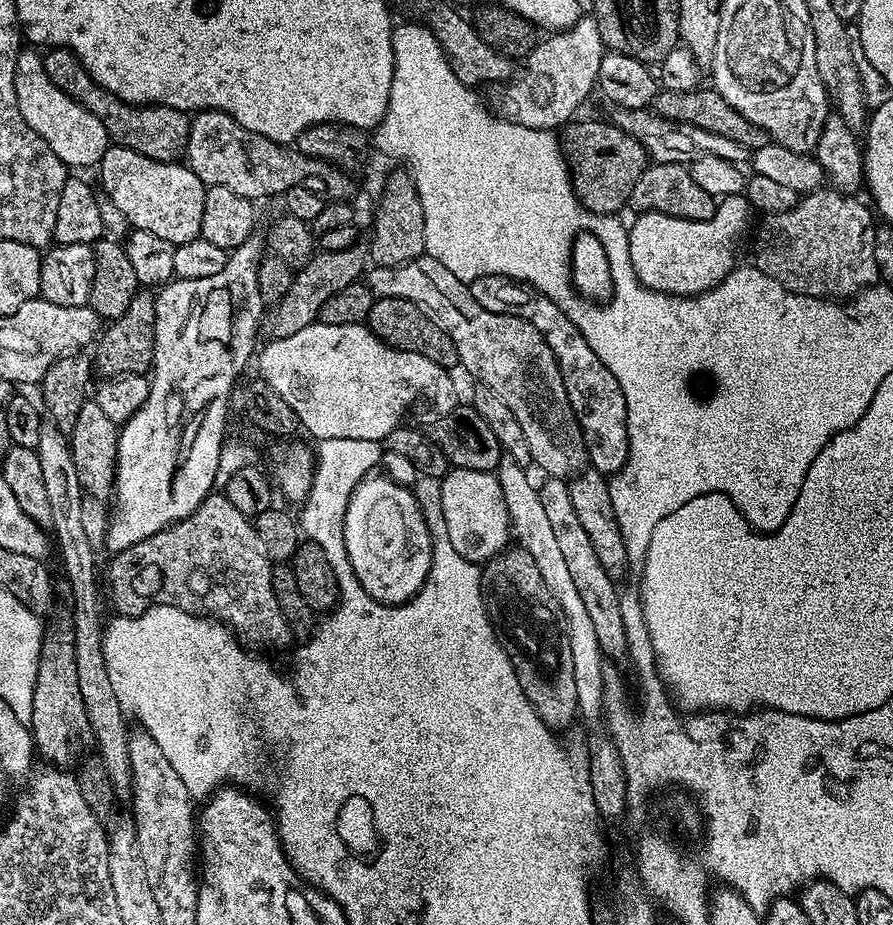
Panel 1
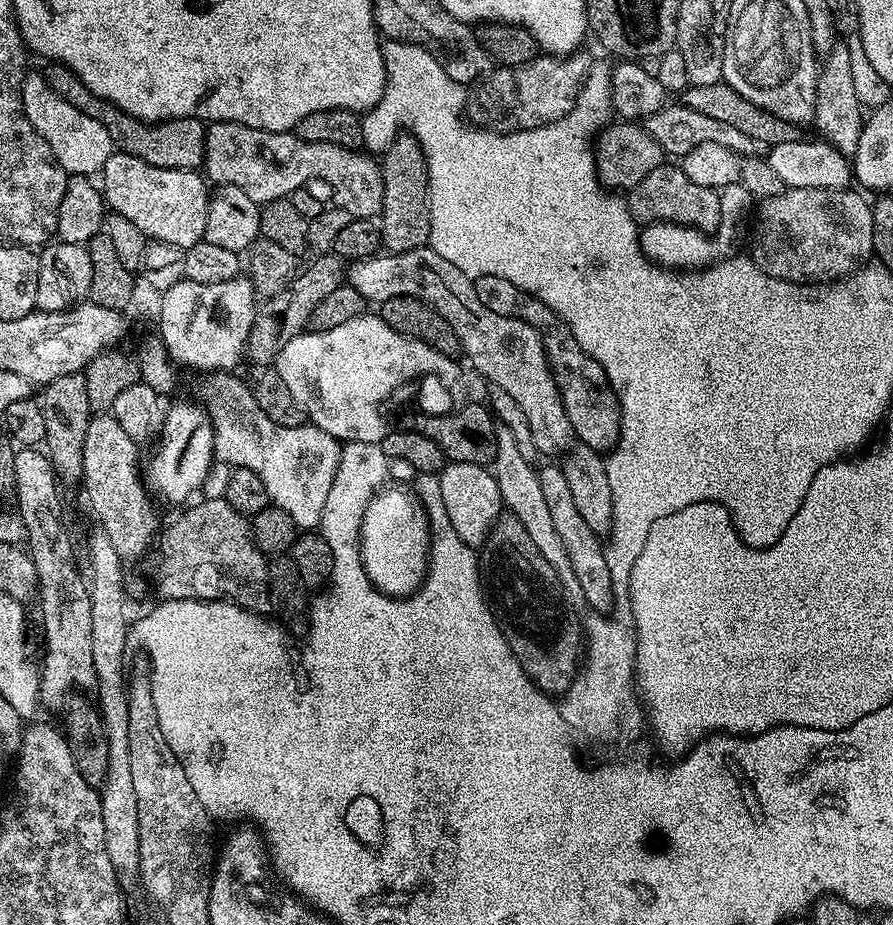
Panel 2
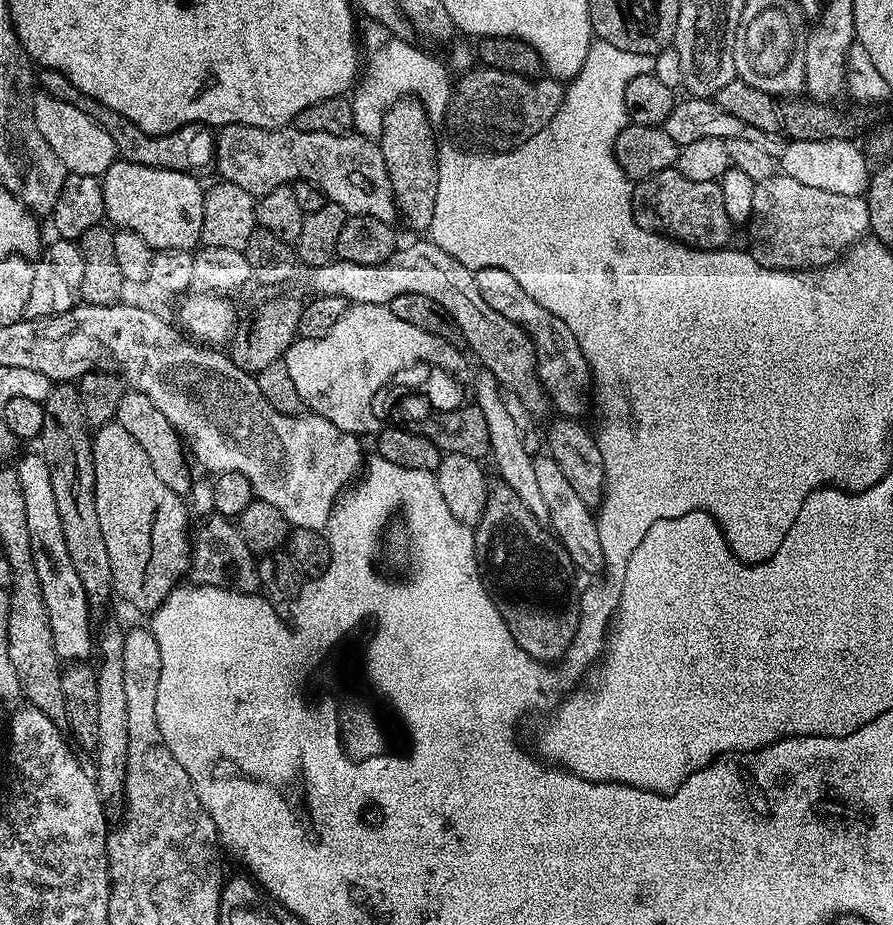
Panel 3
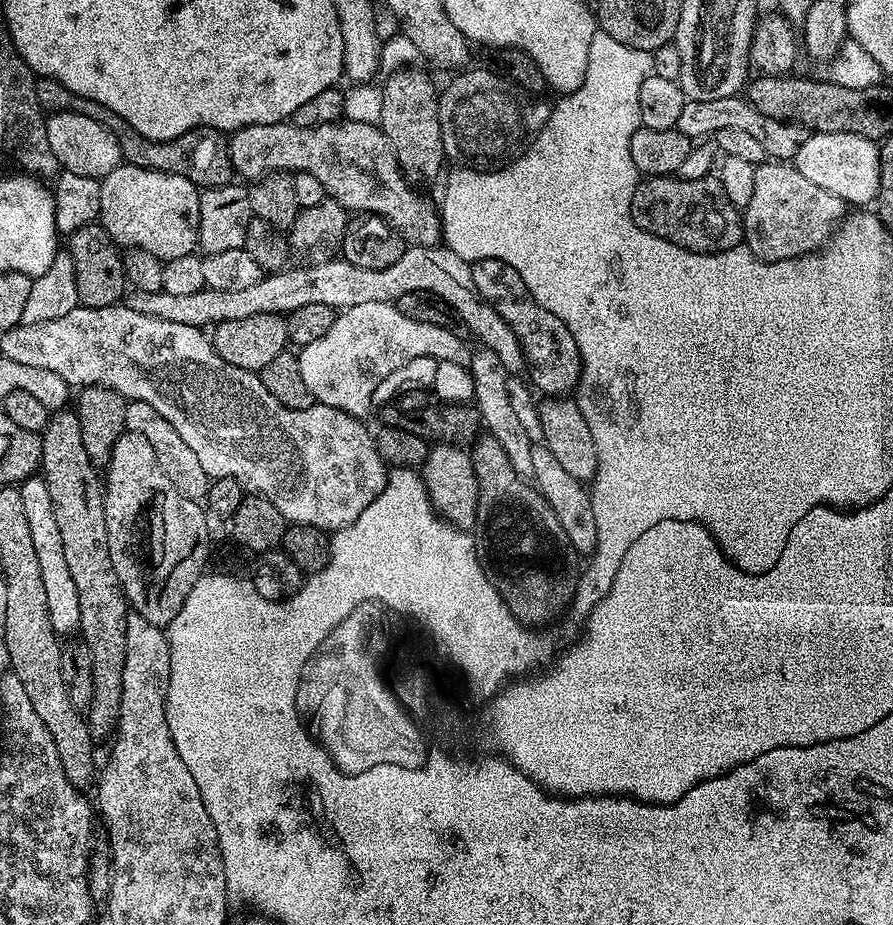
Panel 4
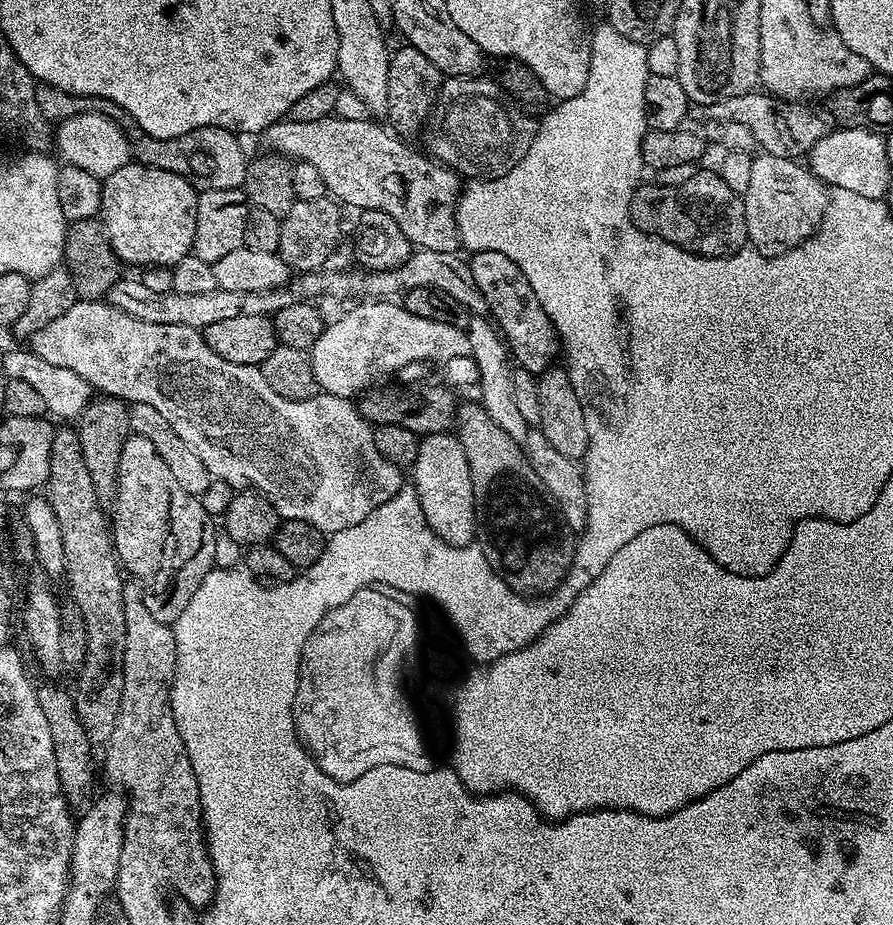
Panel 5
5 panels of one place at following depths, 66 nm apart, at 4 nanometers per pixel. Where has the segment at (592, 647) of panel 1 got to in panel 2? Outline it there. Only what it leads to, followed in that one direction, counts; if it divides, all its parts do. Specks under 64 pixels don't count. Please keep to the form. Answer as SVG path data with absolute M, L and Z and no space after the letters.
M503 426L497 427L496 437L498 438L498 454L490 468L498 482L503 507L511 516L518 518L518 522L522 522L522 526L526 528L526 534L530 534L534 546L538 546L538 550L541 551L545 564L556 571L563 599L567 600L573 609L583 609L585 603L582 586L578 586L578 578L574 578L570 558L566 558L566 546L562 546L562 538L558 538L558 529L554 527L550 510L542 498L539 471L534 467L533 461L522 458L522 453L518 451L518 442L514 442L514 434L510 434L510 430L506 430Z

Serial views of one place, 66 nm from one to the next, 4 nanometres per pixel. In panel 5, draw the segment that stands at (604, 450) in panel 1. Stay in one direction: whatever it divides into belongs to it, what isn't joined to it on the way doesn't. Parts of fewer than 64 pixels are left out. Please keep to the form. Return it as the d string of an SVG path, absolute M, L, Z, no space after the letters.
M498 250L471 253L468 269L470 274L474 274L474 286L478 286L478 294L482 294L488 307L487 315L494 321L504 343L507 344L511 359L519 367L525 368L533 374L545 372L548 368L553 367L557 363L556 355L559 357L562 352L560 335L556 332L554 322L550 322L546 310L542 310L542 302L538 302L538 294L534 294L534 286L530 286L530 282L526 282L526 274L522 274L522 270L518 270L518 266L514 262L510 262L510 258L506 258L506 254L502 254Z

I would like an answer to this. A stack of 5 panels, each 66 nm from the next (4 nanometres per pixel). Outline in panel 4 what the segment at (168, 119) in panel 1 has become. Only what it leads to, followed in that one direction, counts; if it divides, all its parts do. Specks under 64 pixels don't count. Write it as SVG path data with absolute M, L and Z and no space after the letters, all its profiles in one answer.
M37 79L36 97L45 113L73 112L74 114L86 114L86 118L94 118L94 122L98 122L103 128L111 130L120 142L120 155L125 164L197 178L196 176L211 170L216 155L219 152L221 155L222 152L222 144L216 141L218 139L217 133L210 128L196 128L194 131L182 134L173 140L147 140L145 136L138 134L138 130L134 130L134 126L130 126L126 122L126 118L118 118L118 114L114 114L114 110L110 110L110 106L102 106L102 102L82 98L78 94L74 94L74 90L66 90L66 86L62 86L62 82L57 80Z

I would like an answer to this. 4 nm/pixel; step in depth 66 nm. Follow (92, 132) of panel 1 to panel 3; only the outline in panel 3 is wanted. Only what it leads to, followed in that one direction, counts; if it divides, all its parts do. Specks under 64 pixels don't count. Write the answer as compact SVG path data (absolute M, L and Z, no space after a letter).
M36 94L30 100L34 122L41 132L42 138L46 138L46 143L58 158L62 158L62 166L70 174L86 174L97 178L103 177L104 171L111 166L116 159L116 147L114 138L90 114L82 114L75 106L70 106L70 102L58 102L58 98L50 98L43 94Z

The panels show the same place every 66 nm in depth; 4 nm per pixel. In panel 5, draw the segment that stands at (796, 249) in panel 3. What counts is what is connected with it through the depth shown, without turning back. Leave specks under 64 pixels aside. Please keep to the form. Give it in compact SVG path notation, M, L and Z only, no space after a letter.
M757 155L751 165L750 186L742 195L748 244L764 256L781 256L794 250L818 230L829 195L829 189L803 163Z

